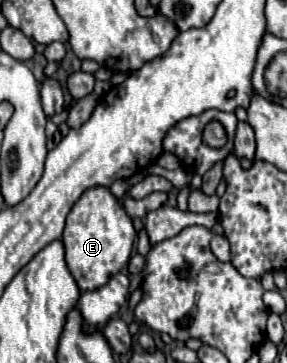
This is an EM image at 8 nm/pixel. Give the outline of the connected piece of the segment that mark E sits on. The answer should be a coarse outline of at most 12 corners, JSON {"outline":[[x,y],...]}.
{"outline":[[108,188],[86,190],[62,234],[82,292],[130,260],[136,230]]}

